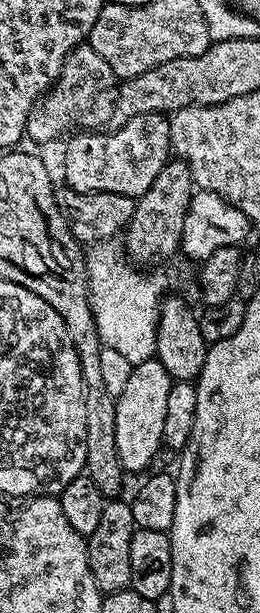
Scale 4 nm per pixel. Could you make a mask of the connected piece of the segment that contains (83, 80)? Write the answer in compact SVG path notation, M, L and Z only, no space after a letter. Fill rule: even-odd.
M87 44L75 46L66 56L60 75L56 77L56 83L52 85L52 89L37 102L36 107L30 112L27 137L29 139L32 137L36 142L52 142L60 137L63 139L69 133L67 130L71 128L72 121L99 94L106 93L108 89L111 91L117 82L116 73L112 71L110 64L106 64L106 60L102 60L102 56L98 56L98 52L94 52L92 46Z

